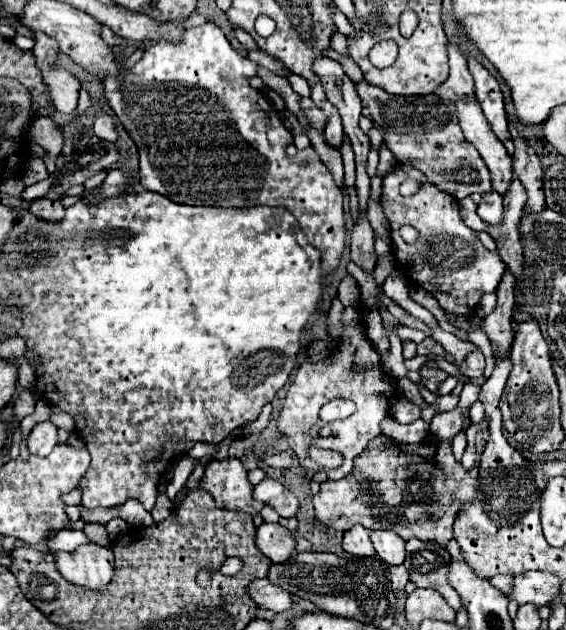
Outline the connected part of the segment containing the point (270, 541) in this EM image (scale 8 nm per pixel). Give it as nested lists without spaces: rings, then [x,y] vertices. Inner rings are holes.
[[[263,523],[257,529],[255,543],[273,563],[287,561],[287,557],[291,557],[297,547],[293,533],[285,527],[281,527],[279,523]]]

